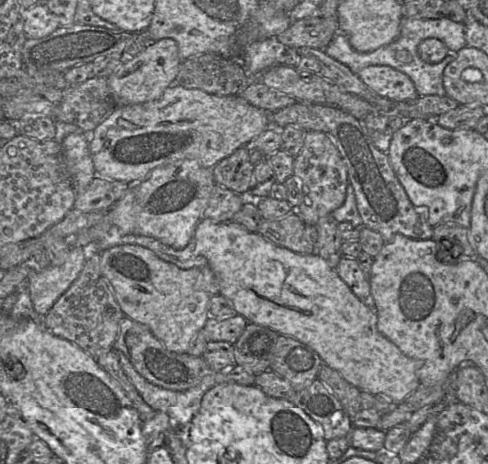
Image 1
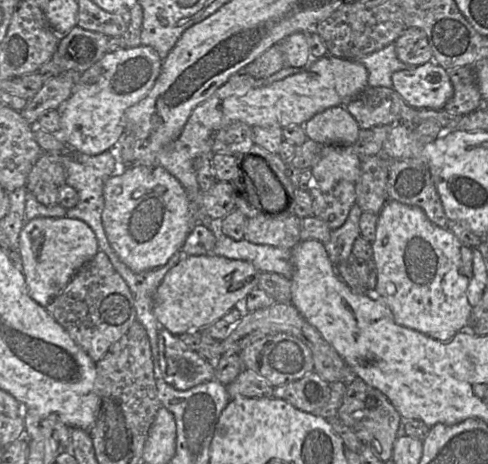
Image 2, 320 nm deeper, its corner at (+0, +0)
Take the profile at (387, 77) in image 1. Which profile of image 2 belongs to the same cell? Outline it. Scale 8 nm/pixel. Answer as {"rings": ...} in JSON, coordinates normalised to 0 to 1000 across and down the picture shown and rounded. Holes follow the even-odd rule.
{"rings":[[[889,131],[807,155],[803,179],[803,190],[850,235],[904,237],[930,200],[916,151]]]}

